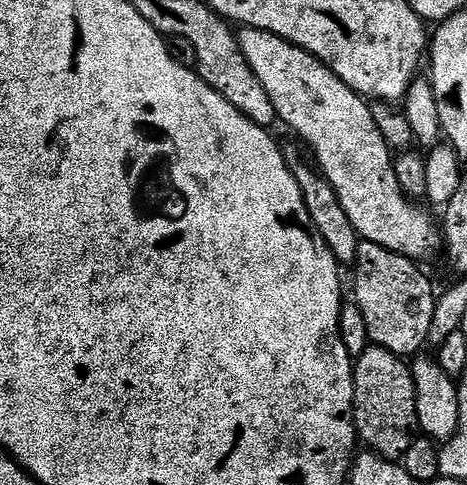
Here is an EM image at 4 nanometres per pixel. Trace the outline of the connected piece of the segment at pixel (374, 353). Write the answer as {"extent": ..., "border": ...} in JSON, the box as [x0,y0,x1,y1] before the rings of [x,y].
{"extent":[353,347,415,461],"border":[[[369,347],[354,362],[353,423],[360,442],[386,461],[402,460],[413,442],[415,389],[408,364],[386,349]]]}

